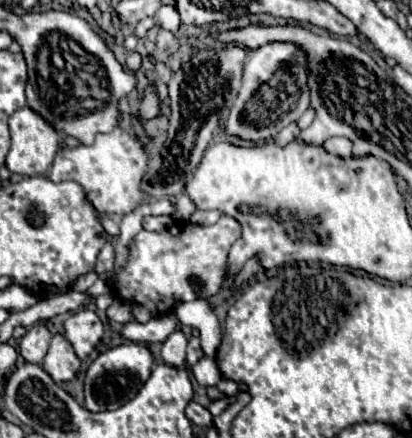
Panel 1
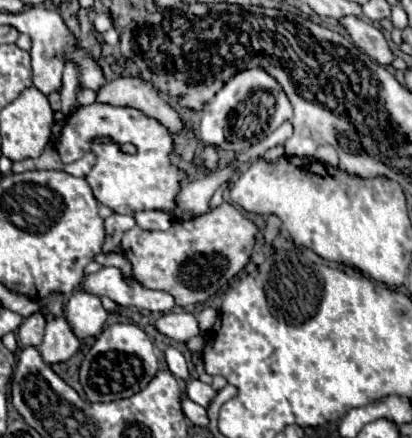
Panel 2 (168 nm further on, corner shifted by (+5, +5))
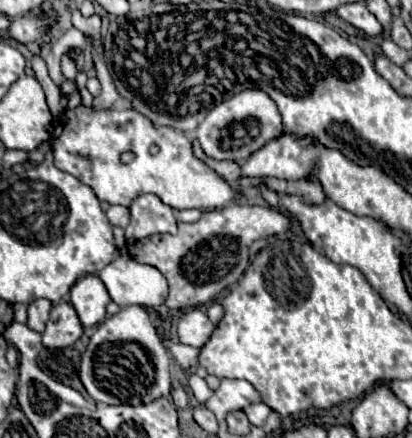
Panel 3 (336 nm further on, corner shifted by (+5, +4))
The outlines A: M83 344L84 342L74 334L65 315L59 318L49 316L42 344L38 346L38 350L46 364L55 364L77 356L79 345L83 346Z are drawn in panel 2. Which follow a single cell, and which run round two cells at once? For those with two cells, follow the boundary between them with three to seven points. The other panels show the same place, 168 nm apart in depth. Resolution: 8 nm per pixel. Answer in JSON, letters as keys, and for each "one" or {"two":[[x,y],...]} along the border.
{"A":"one"}

